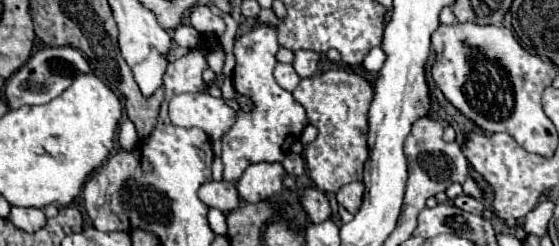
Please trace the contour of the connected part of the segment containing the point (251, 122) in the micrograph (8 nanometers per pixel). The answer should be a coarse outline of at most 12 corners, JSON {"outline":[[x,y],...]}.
{"outline":[[278,26],[234,44],[234,126],[222,136],[224,180],[282,162],[308,124],[272,72]]}

